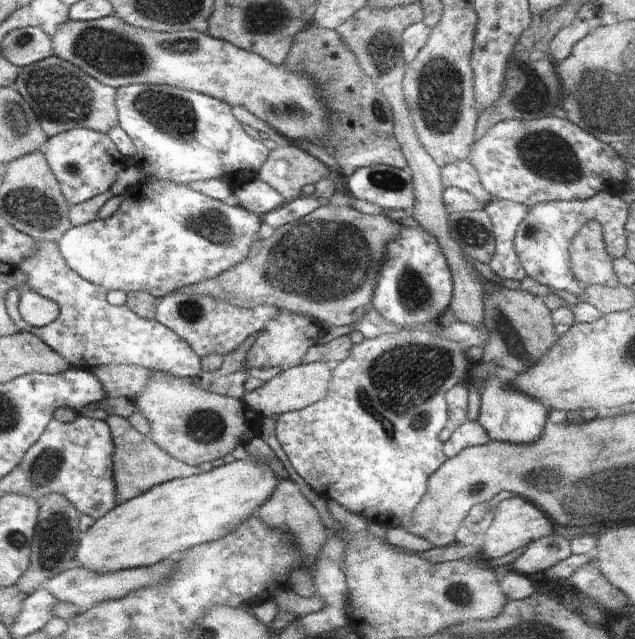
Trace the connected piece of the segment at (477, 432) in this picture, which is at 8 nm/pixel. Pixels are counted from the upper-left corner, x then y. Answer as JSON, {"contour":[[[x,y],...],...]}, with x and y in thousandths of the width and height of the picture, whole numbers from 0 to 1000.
{"contour":[[[735,656],[724,664],[707,689],[698,692],[699,703],[696,706],[702,718],[713,717],[729,703],[765,696],[770,690],[773,687],[753,660]]]}

